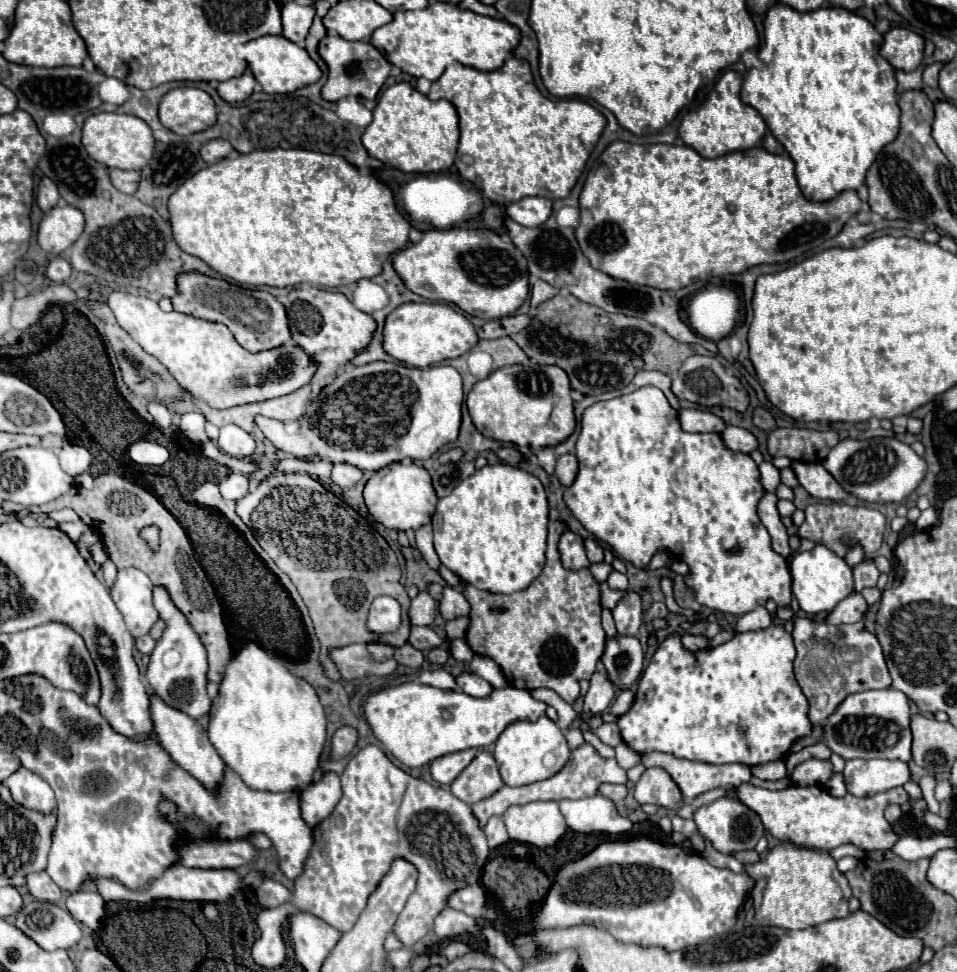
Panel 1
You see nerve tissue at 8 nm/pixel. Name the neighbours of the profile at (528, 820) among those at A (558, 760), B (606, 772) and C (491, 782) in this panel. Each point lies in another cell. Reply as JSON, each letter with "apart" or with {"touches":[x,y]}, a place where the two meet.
{"A":"apart","B":{"touches":[528,803]},"C":"apart"}

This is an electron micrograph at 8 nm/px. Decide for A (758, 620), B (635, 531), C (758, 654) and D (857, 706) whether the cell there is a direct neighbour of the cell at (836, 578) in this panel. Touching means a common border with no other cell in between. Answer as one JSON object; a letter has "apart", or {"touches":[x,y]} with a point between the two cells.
{"A":"apart","B":{"touches":[791,580]},"C":"apart","D":"apart"}

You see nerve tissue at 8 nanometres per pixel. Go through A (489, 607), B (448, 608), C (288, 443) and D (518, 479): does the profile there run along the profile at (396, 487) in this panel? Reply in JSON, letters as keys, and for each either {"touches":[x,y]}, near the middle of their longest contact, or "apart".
{"A":"apart","B":"apart","C":{"touches":[389,464]},"D":{"touches":[435,510]}}

